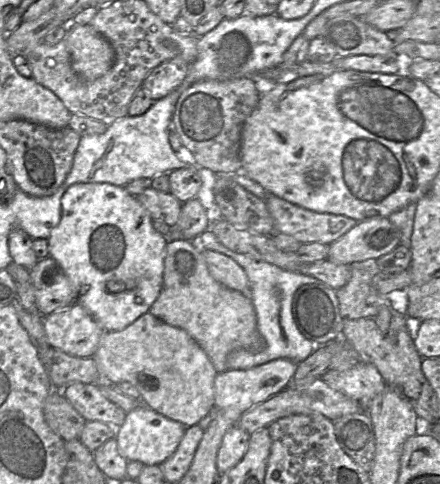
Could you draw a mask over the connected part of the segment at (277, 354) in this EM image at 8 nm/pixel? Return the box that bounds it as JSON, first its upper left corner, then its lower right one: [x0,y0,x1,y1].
[197,230,318,370]

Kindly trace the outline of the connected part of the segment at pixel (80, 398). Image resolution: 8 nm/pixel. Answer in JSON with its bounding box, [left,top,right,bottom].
[62,382,127,429]

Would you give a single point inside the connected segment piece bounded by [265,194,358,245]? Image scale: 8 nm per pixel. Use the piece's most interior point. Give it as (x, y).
(307, 226)

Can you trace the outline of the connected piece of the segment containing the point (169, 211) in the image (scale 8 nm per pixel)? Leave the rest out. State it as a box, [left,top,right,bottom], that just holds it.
[136,186,183,228]

